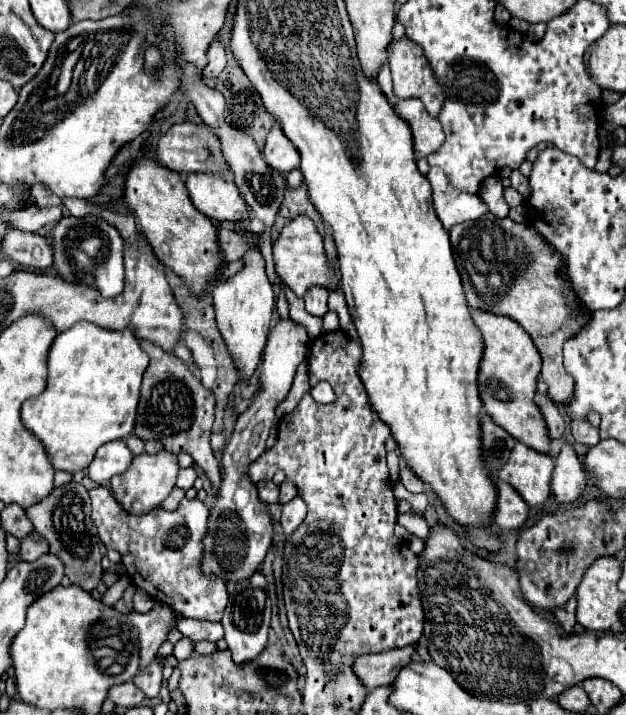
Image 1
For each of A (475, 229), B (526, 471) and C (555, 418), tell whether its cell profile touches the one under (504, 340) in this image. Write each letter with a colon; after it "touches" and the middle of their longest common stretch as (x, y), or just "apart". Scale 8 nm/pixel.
A: touches (520, 326)
B: touches (533, 448)
C: touches (542, 418)

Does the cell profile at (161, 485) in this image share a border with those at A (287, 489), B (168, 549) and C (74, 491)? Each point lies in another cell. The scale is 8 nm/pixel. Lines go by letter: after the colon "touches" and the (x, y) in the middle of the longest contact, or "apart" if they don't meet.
A: apart
B: touches (125, 510)
C: apart

